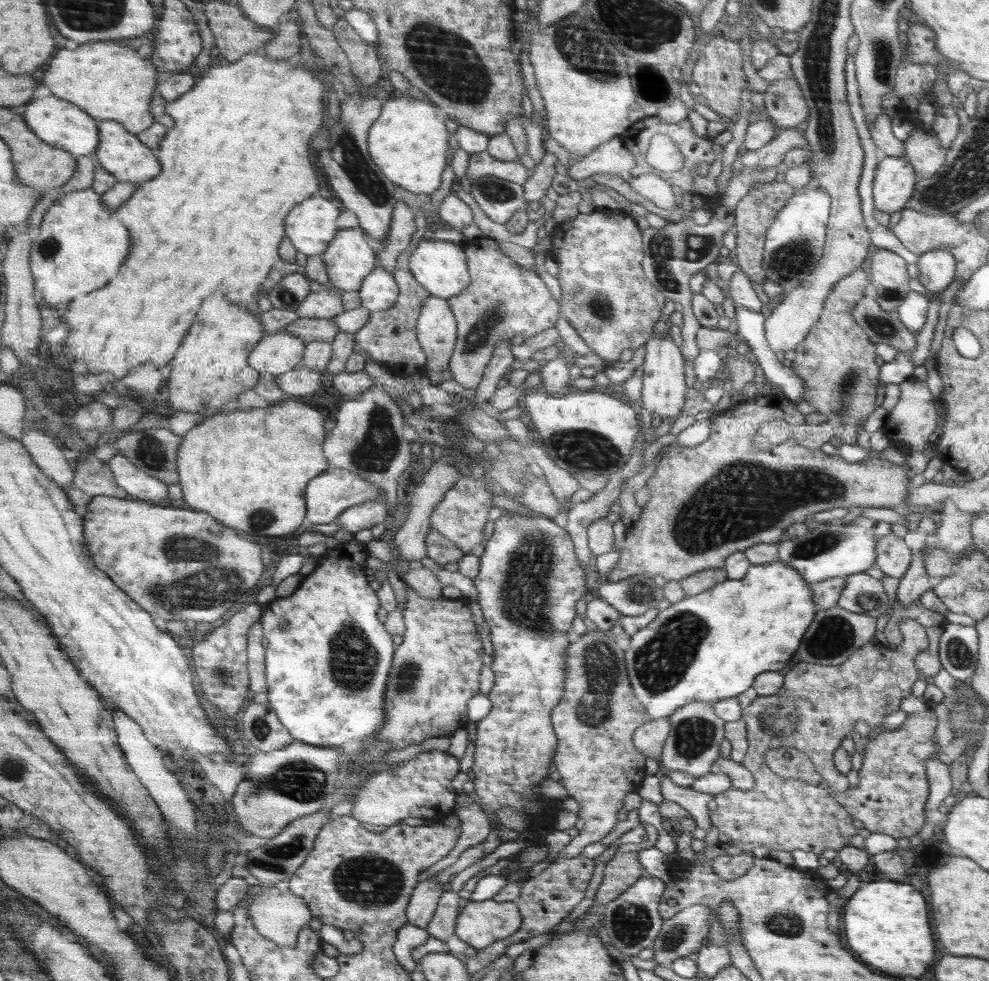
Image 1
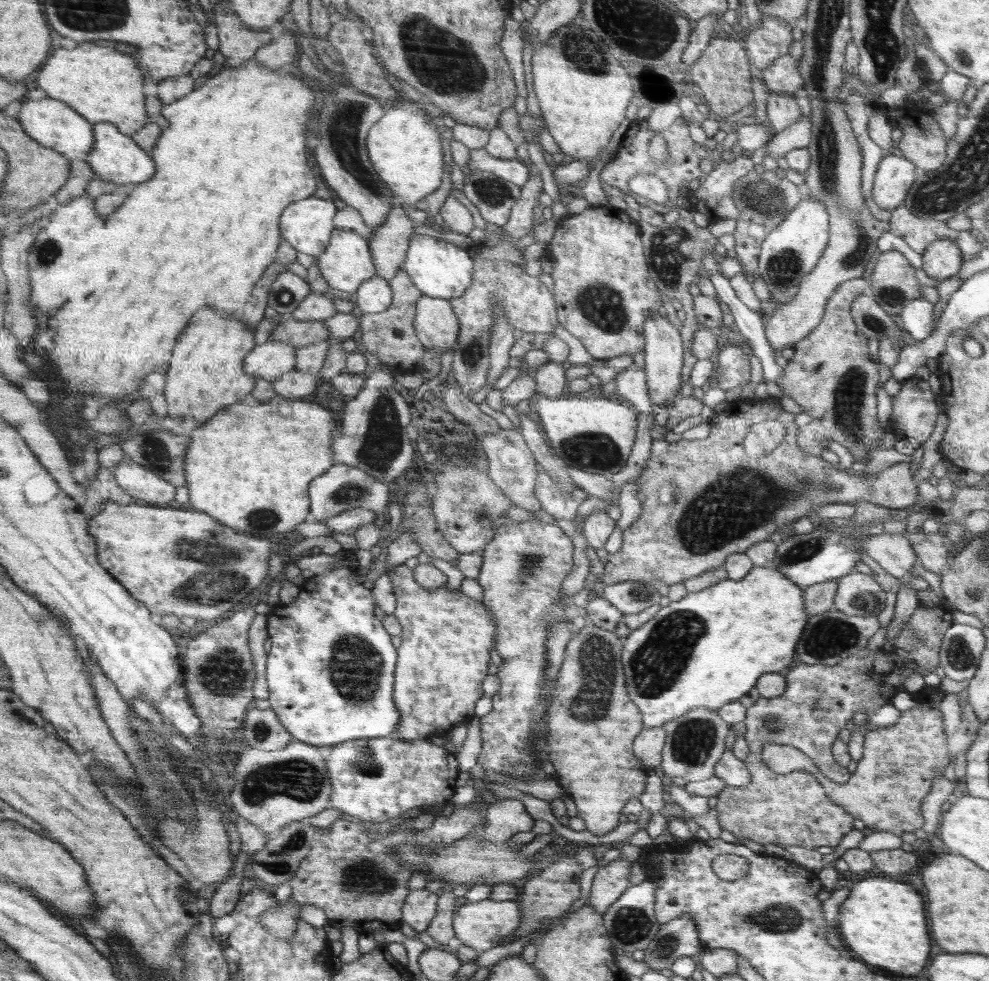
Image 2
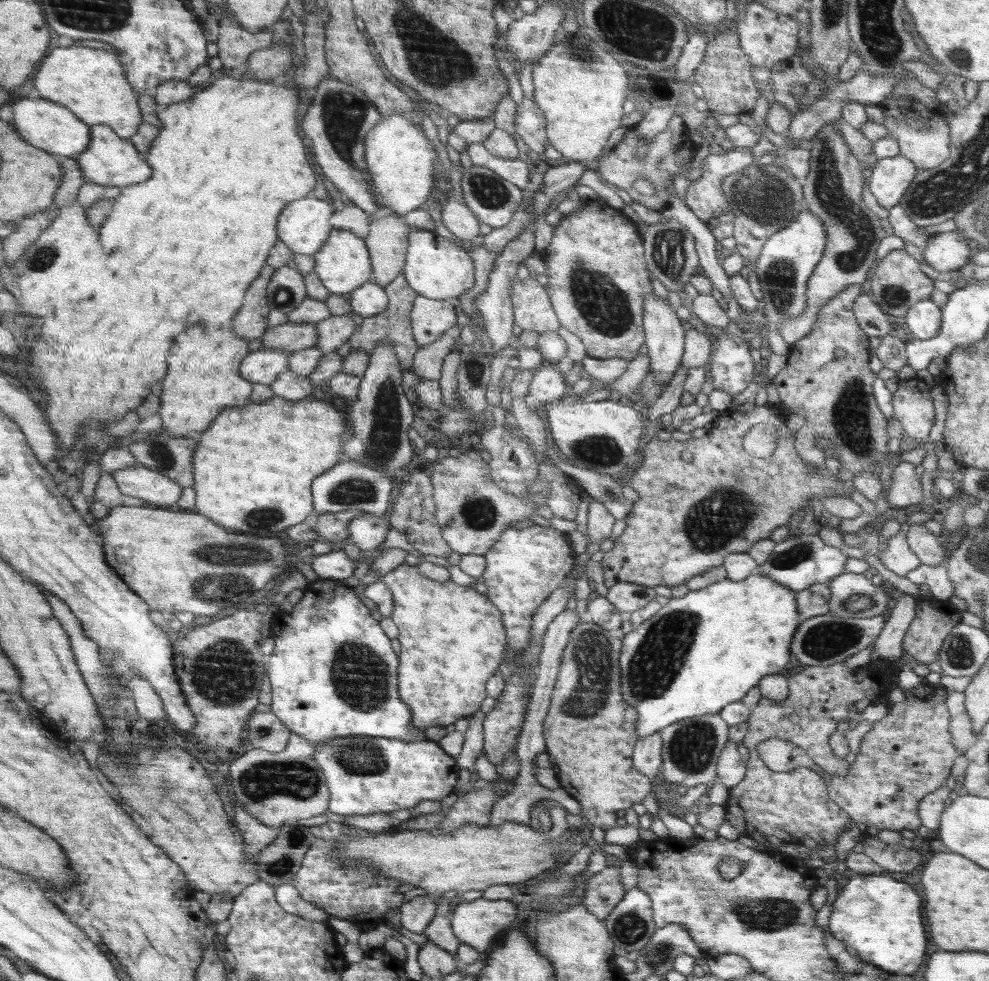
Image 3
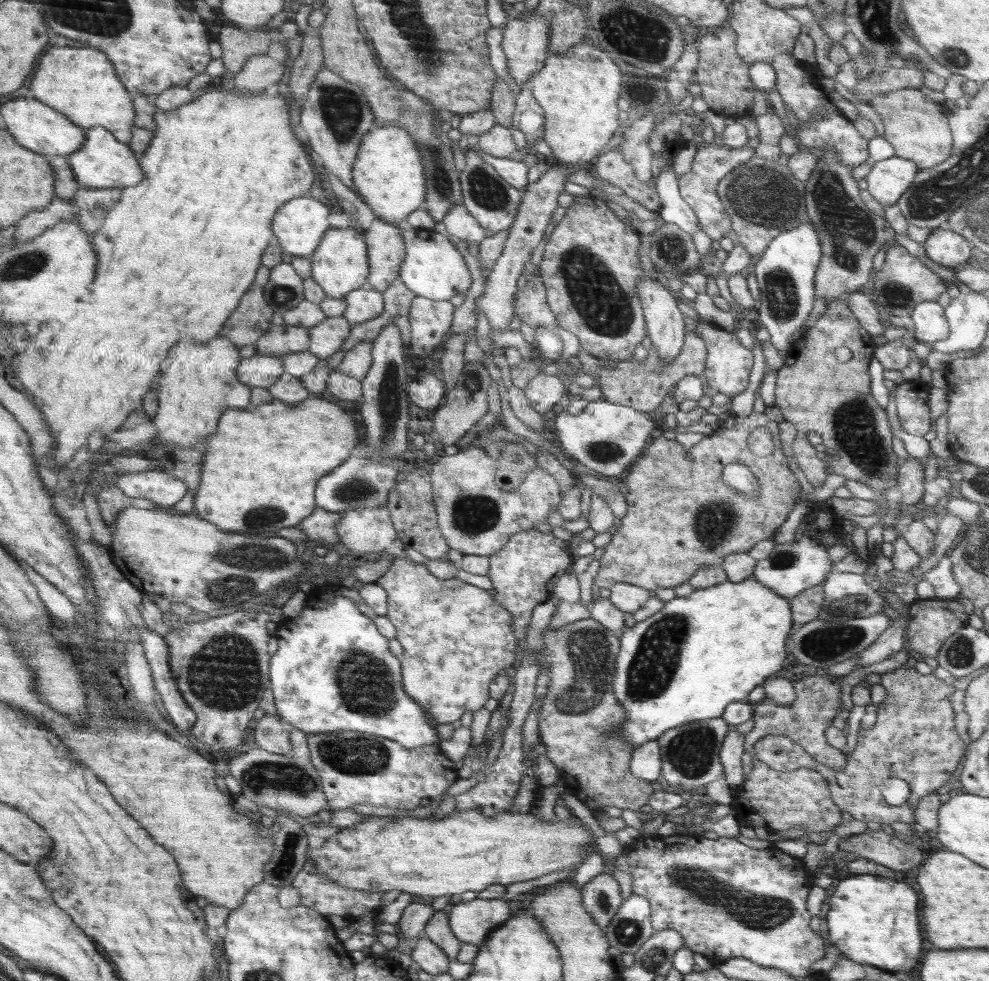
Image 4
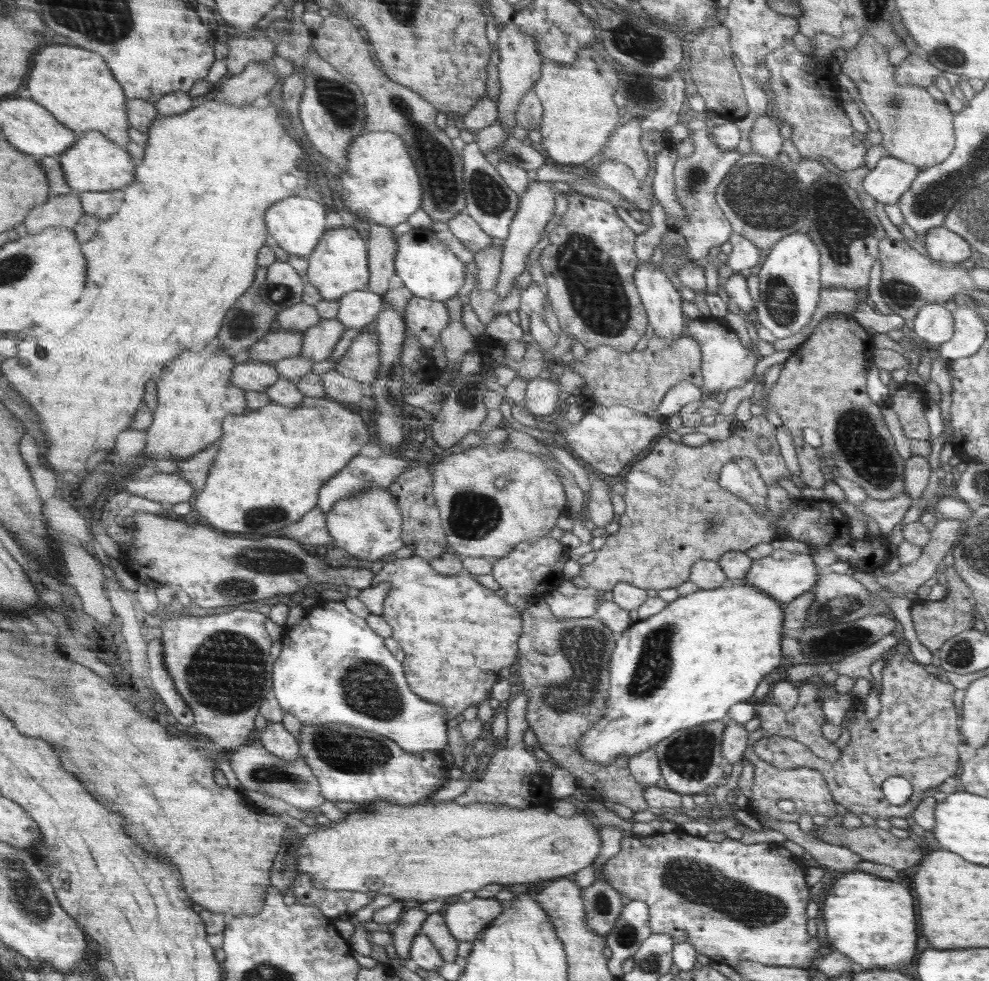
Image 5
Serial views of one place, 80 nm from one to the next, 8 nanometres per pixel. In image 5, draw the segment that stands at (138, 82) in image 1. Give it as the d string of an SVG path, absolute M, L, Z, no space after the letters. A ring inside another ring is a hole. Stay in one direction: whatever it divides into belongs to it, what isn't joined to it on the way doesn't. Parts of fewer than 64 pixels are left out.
M78 46L42 48L32 58L32 72L28 73L26 88L32 100L48 109L56 121L72 128L74 133L98 131L122 148L131 143L126 93L100 54Z

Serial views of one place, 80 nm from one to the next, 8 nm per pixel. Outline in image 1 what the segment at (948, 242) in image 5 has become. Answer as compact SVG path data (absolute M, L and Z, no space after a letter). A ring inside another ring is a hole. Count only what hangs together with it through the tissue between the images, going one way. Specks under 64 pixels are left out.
M942 248L920 255L916 266L920 273L918 280L931 292L930 301L936 292L944 291L955 278L956 260Z

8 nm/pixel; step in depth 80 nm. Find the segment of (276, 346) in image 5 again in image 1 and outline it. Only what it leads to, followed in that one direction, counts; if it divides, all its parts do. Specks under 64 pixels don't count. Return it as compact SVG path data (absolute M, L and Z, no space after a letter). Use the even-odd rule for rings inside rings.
M298 318L281 328L305 340L307 344L316 341L331 343L339 333L337 324L331 318Z

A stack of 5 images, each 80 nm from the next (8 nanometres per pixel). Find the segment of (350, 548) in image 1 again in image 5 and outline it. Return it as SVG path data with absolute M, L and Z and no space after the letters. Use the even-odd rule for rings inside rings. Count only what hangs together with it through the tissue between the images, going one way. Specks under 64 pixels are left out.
M320 599L318 605L292 629L285 628L279 637L282 650L275 663L273 693L284 712L293 714L303 726L346 724L360 730L376 732L396 741L406 752L443 751L448 743L447 710L424 700L409 687L403 664L384 645L384 637L368 622L346 608L344 602Z

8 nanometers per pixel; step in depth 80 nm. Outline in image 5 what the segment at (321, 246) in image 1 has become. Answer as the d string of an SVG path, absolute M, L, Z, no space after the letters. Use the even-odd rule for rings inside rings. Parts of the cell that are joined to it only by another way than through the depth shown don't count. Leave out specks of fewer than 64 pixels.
M292 195L282 199L278 204L272 204L266 212L267 231L278 243L278 247L284 249L289 255L307 258L319 245L322 236L326 234L324 220L326 210L318 202L312 202L305 196Z

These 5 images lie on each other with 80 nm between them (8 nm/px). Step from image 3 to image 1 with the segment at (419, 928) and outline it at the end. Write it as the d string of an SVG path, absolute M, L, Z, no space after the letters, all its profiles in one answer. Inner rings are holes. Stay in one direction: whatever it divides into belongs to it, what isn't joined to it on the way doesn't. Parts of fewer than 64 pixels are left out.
M434 877L419 882L415 890L412 891L411 900L406 910L408 922L424 929L434 916L439 898L449 888L449 883L439 885Z

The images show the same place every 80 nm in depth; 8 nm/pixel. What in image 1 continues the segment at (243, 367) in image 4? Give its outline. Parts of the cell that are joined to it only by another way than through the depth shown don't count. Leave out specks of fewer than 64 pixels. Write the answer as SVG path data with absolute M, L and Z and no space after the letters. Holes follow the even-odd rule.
M278 330L268 337L263 337L258 346L250 354L247 363L258 372L269 372L274 377L291 371L300 366L303 360L303 352L306 351L307 343L298 336L294 336L285 330Z

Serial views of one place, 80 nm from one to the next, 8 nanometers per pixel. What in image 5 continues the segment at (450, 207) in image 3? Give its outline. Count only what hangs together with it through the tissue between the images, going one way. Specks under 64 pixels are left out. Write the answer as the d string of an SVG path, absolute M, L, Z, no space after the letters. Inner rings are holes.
M462 210L447 222L450 231L472 253L476 254L493 244L492 237L488 236L480 225L465 210Z

